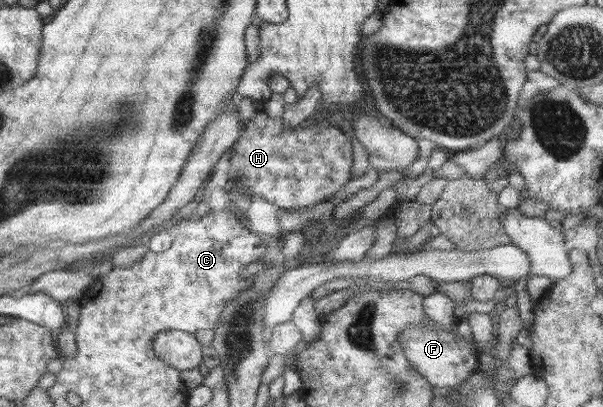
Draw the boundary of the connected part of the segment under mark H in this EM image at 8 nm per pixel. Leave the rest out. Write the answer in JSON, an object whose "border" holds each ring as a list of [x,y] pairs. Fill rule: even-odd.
{"border":[[[261,102],[260,107],[255,111],[255,115],[253,115],[252,120],[246,125],[244,128],[244,132],[242,132],[241,137],[239,137],[230,148],[231,150],[231,160],[229,166],[233,166],[233,168],[237,168],[237,182],[243,182],[247,188],[251,188],[253,190],[253,194],[259,194],[261,198],[265,198],[265,200],[271,200],[271,204],[275,204],[275,206],[279,206],[279,208],[287,208],[287,210],[297,210],[297,208],[312,208],[314,205],[319,203],[320,201],[331,200],[329,198],[333,197],[336,192],[339,192],[341,188],[347,181],[350,181],[352,176],[352,164],[354,161],[352,147],[351,147],[351,138],[342,132],[337,126],[333,126],[333,122],[331,119],[327,117],[311,117],[304,122],[301,122],[296,128],[286,128],[284,126],[284,121],[282,117],[269,117],[267,113],[265,113],[265,102]]]}

